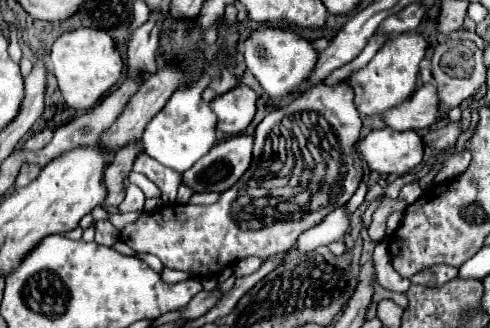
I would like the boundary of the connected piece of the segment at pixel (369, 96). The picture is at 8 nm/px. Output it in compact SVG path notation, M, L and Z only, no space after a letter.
M406 32L390 36L376 56L360 70L352 72L346 82L354 90L354 104L360 114L382 114L392 106L398 106L416 90L418 64L426 54L426 40L418 32Z

